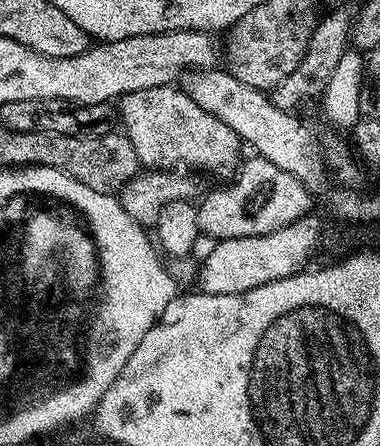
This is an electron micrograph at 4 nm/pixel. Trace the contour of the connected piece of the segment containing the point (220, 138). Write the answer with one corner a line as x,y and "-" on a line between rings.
175,85
122,95
118,99
118,122
122,133
128,137
130,144
134,144
141,167
157,170
184,167
192,172
205,170
208,174
232,176
241,165
242,143
239,136
226,128
218,116
210,116
206,108
198,108
198,104
194,104
194,100

